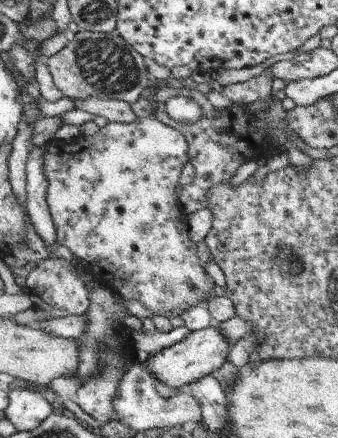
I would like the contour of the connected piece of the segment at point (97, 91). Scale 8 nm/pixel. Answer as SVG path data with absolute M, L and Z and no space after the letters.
M114 30L110 33L77 31L69 36L64 48L45 60L53 84L63 97L71 100L115 97L131 104L151 86L147 63Z

